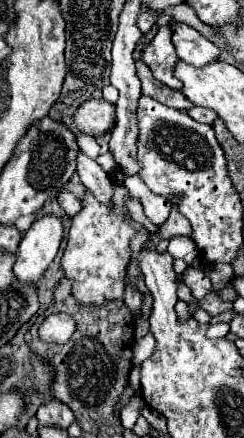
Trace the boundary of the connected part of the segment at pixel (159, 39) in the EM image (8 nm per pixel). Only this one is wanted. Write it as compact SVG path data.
M172 21L158 29L158 35L146 45L142 59L158 81L162 81L164 85L168 85L172 89L182 89L182 81L178 81L174 77L174 65L178 63L178 55L172 45L172 39L170 39L170 33L172 33L170 25L172 25Z

